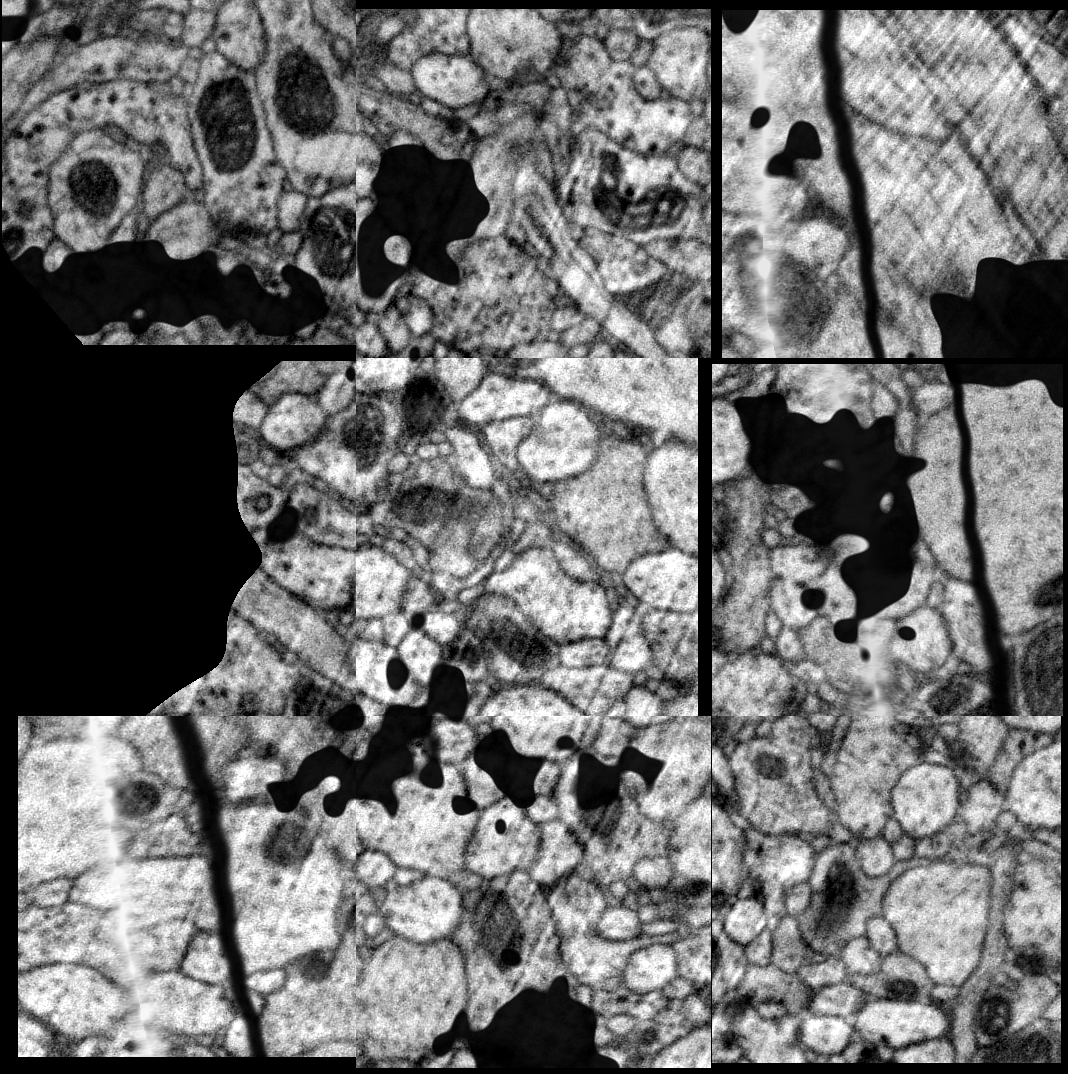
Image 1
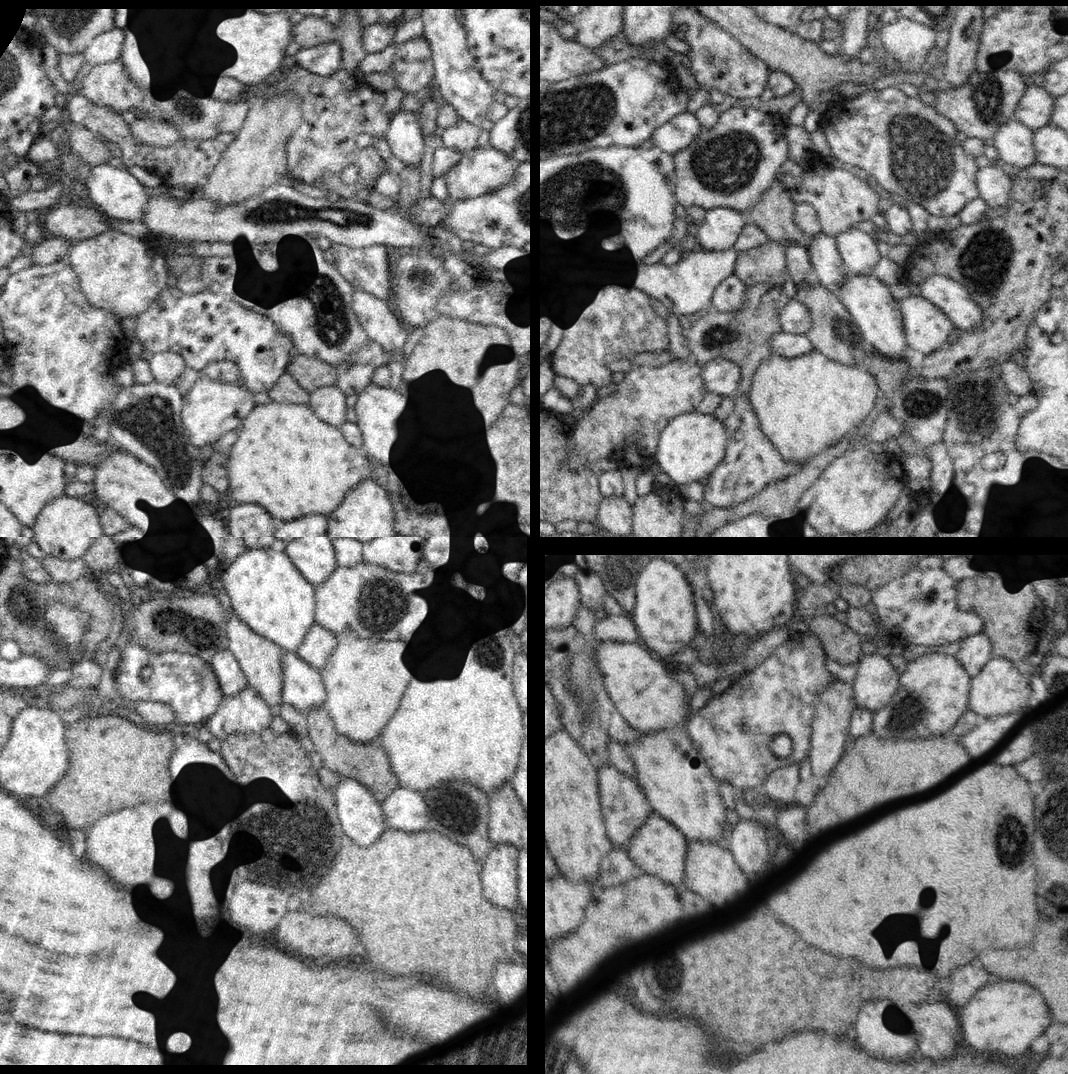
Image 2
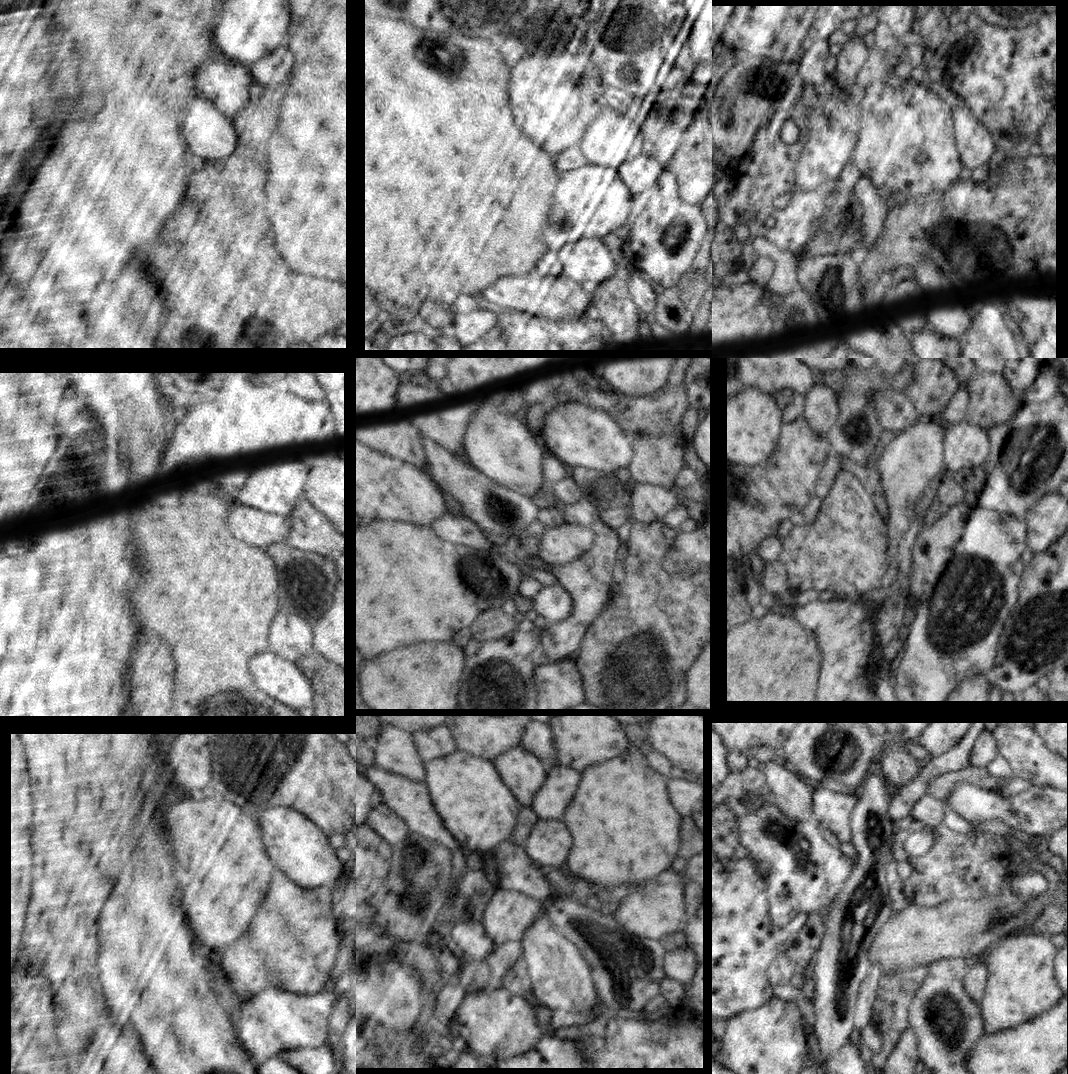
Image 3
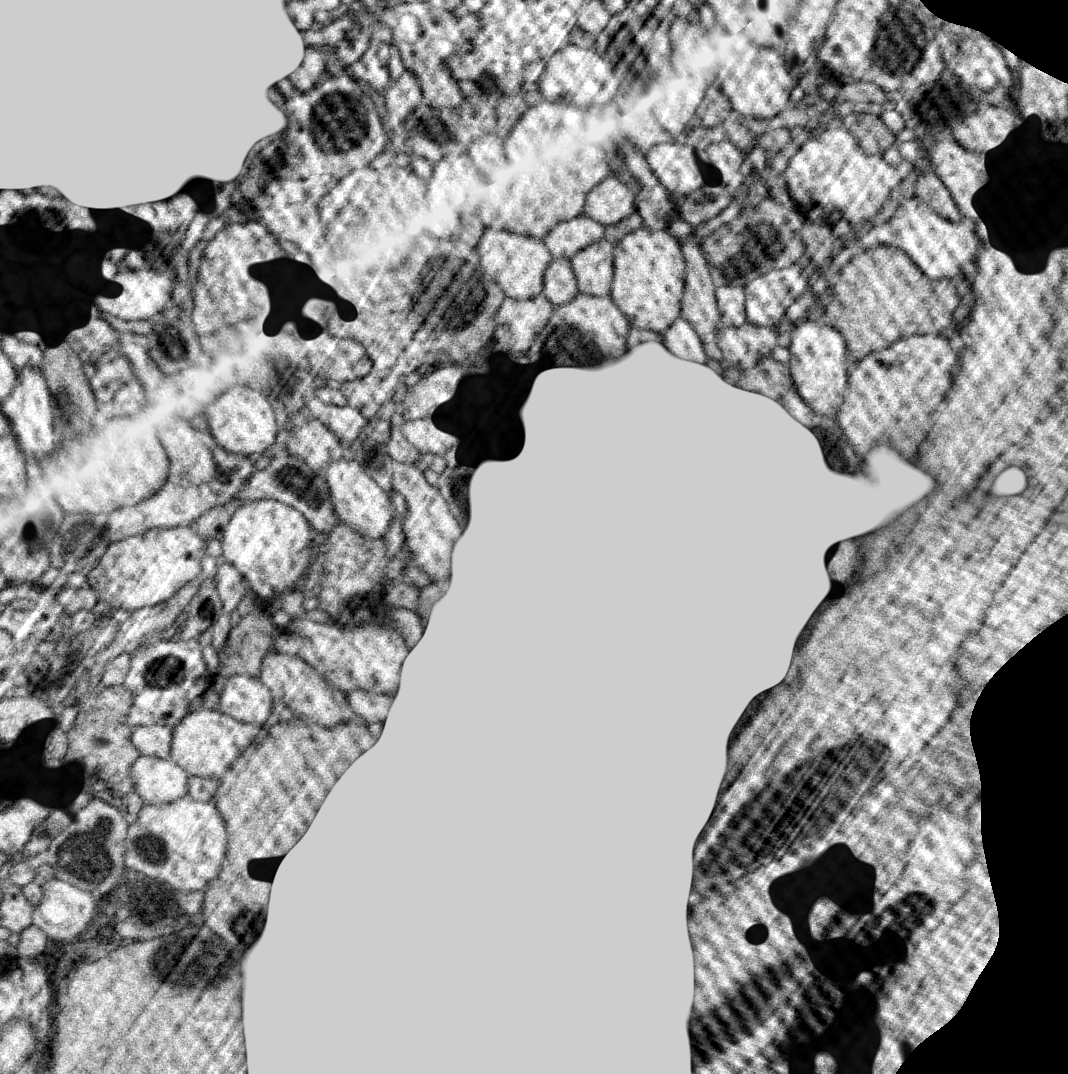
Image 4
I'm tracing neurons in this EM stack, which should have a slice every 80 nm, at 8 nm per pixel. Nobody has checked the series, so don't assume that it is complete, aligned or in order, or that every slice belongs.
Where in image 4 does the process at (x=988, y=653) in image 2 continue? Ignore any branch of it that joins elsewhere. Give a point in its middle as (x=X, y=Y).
(x=155, y=741)

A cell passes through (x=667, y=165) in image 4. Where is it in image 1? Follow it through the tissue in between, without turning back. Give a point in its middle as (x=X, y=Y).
(x=422, y=654)

